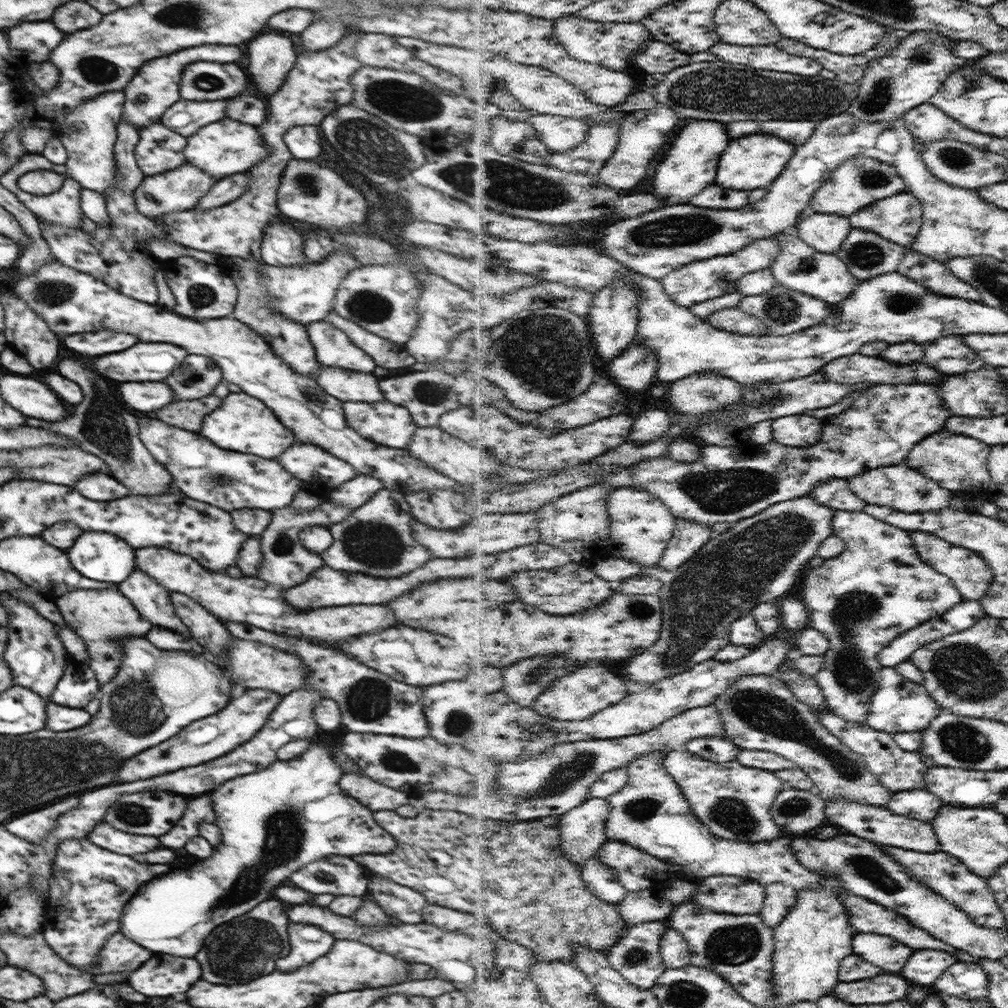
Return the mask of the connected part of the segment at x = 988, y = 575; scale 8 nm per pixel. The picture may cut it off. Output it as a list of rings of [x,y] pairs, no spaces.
[[[914,531],[913,540],[916,542],[921,559],[926,564],[933,566],[937,571],[941,571],[948,578],[951,578],[965,600],[980,601],[986,594],[993,581],[993,570],[977,552],[954,546],[945,540],[922,531]]]

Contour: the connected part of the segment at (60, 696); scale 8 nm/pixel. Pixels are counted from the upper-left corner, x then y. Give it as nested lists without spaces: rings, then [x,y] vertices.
[[[70,660],[54,689],[54,694],[51,694],[49,698],[60,706],[84,708],[92,698],[99,696],[98,690],[101,690],[101,687],[94,671],[85,663]]]

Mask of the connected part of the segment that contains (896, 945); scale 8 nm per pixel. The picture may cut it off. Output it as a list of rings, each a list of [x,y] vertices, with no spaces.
[[[861,932],[855,938],[855,952],[889,973],[901,974],[914,950],[896,937],[874,932]]]

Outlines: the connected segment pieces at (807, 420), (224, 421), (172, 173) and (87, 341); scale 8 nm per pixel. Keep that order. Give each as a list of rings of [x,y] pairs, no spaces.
[[[814,413],[789,415],[774,420],[772,439],[783,445],[809,447],[825,437],[825,422]]]
[[[244,392],[226,396],[222,406],[204,418],[200,435],[206,436],[224,450],[256,454],[270,460],[276,460],[288,446],[294,444],[294,434],[286,430],[286,426],[274,416],[274,412],[262,402],[248,402],[248,394]]]
[[[186,162],[162,174],[146,177],[140,186],[133,192],[135,203],[140,214],[147,217],[165,216],[172,212],[182,212],[190,210],[198,204],[198,201],[216,184],[218,178],[210,176],[203,170],[198,170],[197,166]]]
[[[102,330],[102,332],[90,332],[90,334],[80,334],[80,342],[78,342],[78,334],[64,338],[64,346],[76,354],[82,356],[104,356],[104,354],[112,354],[118,350],[126,350],[130,346],[134,346],[138,342],[138,338],[130,336],[130,334],[118,334],[112,330]]]

